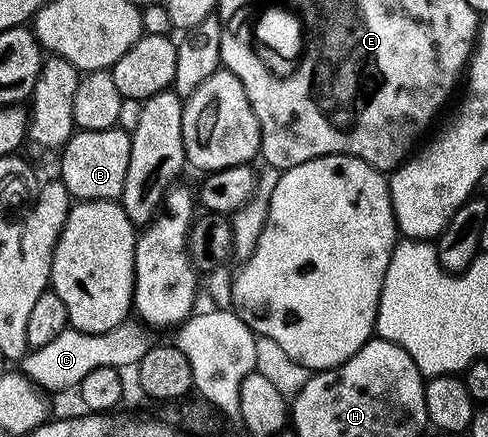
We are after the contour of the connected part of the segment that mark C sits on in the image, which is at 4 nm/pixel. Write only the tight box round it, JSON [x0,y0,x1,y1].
[20,322,152,392]

